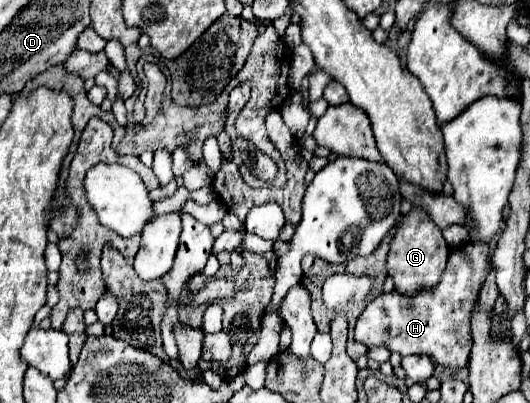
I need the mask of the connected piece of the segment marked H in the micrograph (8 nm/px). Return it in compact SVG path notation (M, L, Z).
M468 242L454 248L436 286L422 288L412 296L398 294L396 290L376 296L356 322L356 340L368 348L386 346L390 352L398 352L400 356L426 354L444 368L464 368L472 350L470 314L478 302L480 288L490 268L490 248L486 242Z

